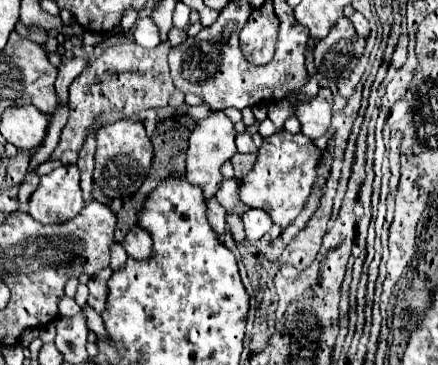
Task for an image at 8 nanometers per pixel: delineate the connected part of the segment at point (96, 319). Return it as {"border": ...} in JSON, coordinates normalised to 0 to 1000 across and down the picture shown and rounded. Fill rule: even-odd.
{"border":[[[196,838],[192,849],[187,849],[192,860],[196,860],[196,871],[201,871],[201,899],[224,921],[224,926],[242,926],[242,899],[237,899],[237,882],[233,882],[233,866],[224,860],[224,855],[215,855],[205,838]]]}

